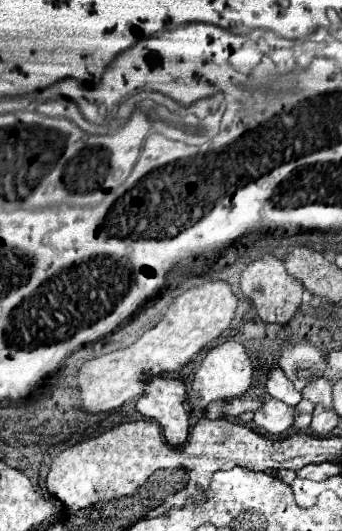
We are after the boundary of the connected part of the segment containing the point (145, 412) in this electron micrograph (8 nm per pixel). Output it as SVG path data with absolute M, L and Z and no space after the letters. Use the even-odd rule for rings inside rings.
M143 375L143 381L149 385L147 391L137 399L135 409L147 419L155 419L171 445L185 443L189 433L189 415L185 411L185 383L181 379L163 375Z

